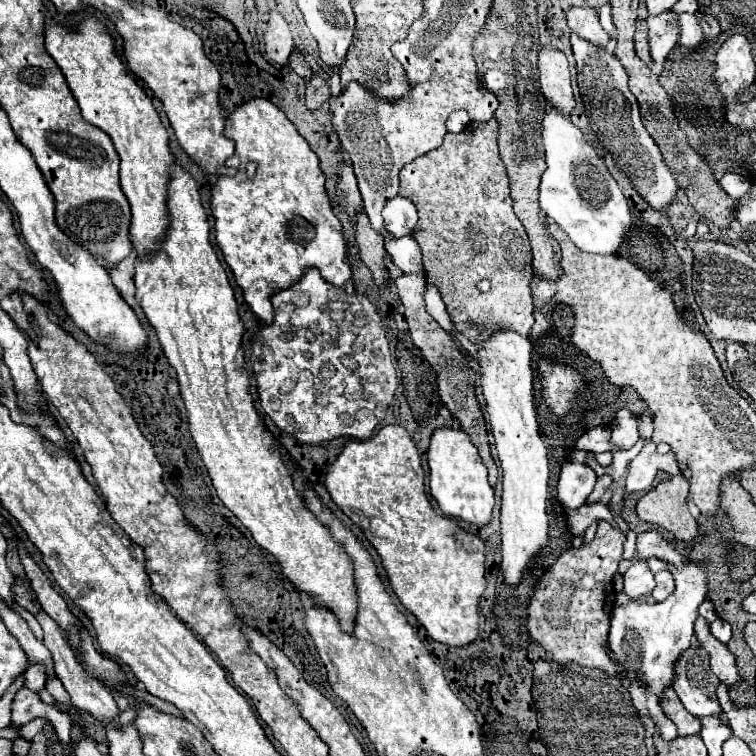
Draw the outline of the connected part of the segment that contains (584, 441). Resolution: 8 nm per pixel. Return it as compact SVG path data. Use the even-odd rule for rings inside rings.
M597 426L589 432L585 432L577 442L575 442L577 450L587 450L587 452L605 452L605 450L613 450L613 444L609 442L609 428Z

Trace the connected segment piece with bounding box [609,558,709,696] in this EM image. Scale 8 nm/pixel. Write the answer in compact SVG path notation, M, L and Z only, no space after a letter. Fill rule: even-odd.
M649 558L649 568L655 573L659 570L669 570L675 580L673 594L661 604L637 604L629 602L613 610L609 644L617 654L621 668L627 674L627 680L643 680L657 696L673 684L675 678L675 662L683 650L689 648L693 638L693 626L697 620L697 608L707 598L707 572L705 562L687 560L681 568L659 560Z

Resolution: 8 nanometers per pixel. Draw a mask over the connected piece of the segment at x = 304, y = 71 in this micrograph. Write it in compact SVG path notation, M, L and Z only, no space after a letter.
M293 50L291 58L289 58L289 66L291 66L301 78L305 78L305 80L309 80L309 76L313 76L313 70L309 68L309 64L305 62L305 58L303 58L303 54L301 54L299 50Z

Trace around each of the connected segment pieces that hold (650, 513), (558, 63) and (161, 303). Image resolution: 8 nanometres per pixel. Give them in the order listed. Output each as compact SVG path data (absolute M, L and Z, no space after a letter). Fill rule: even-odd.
M677 474L675 478L671 480L665 480L665 482L659 482L653 490L649 490L635 506L635 512L641 520L645 522L651 522L651 524L659 524L661 528L673 532L677 538L685 540L685 542L691 542L695 536L697 536L697 522L695 518L691 516L689 508L687 508L687 492L689 492L689 482L683 478L683 474Z
M543 46L539 50L537 68L539 68L539 84L545 100L553 108L571 114L571 110L575 108L575 98L571 90L571 78L569 78L565 54L549 46Z
M173 166L173 178L169 182L169 214L171 226L163 238L161 250L151 260L135 262L135 288L137 302L141 304L149 324L155 328L159 344L177 372L179 390L187 406L189 430L197 444L197 450L209 470L213 486L221 502L241 520L241 524L253 534L255 542L271 552L281 564L283 574L291 580L297 592L305 592L315 604L331 608L345 634L353 632L357 614L357 588L353 578L353 562L349 554L341 550L329 532L309 510L301 492L293 486L293 466L285 464L285 450L265 428L263 416L255 408L255 400L249 394L249 372L245 366L245 352L241 346L243 322L237 314L237 302L227 274L209 242L207 214L201 206L195 180L181 166Z

